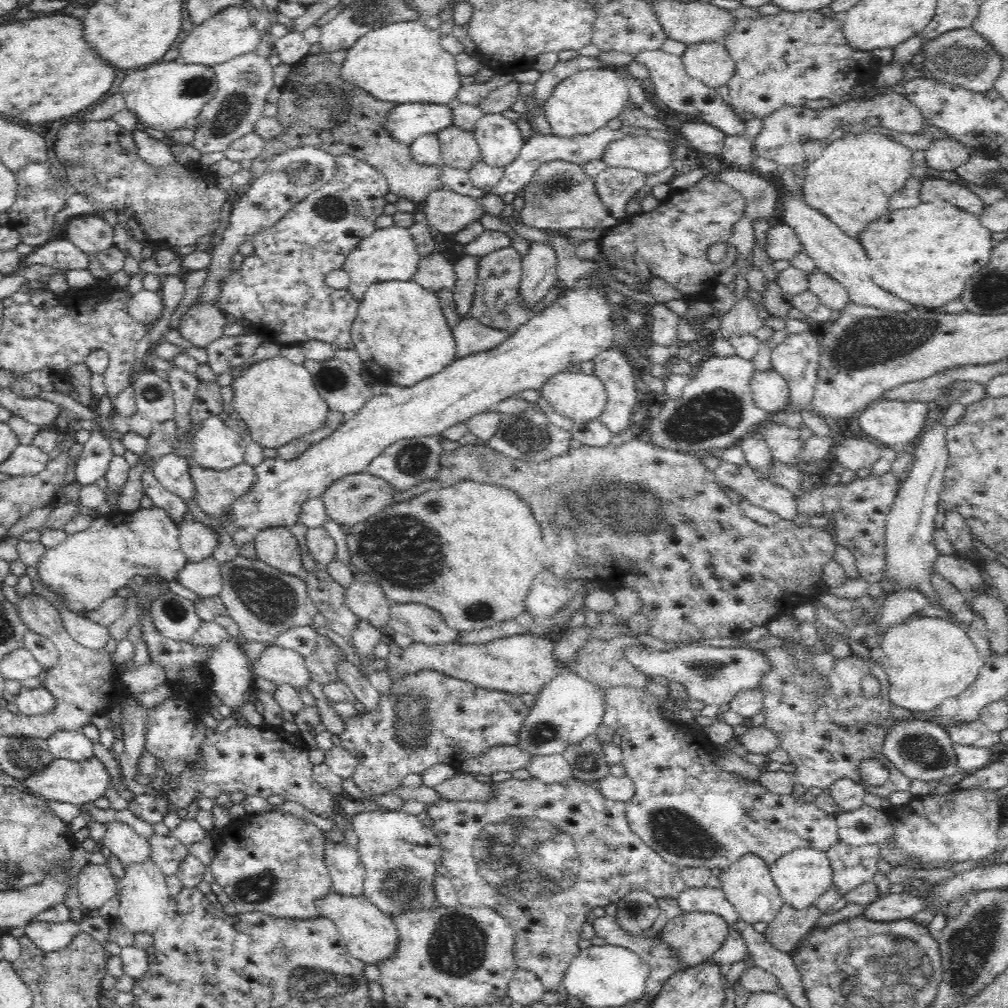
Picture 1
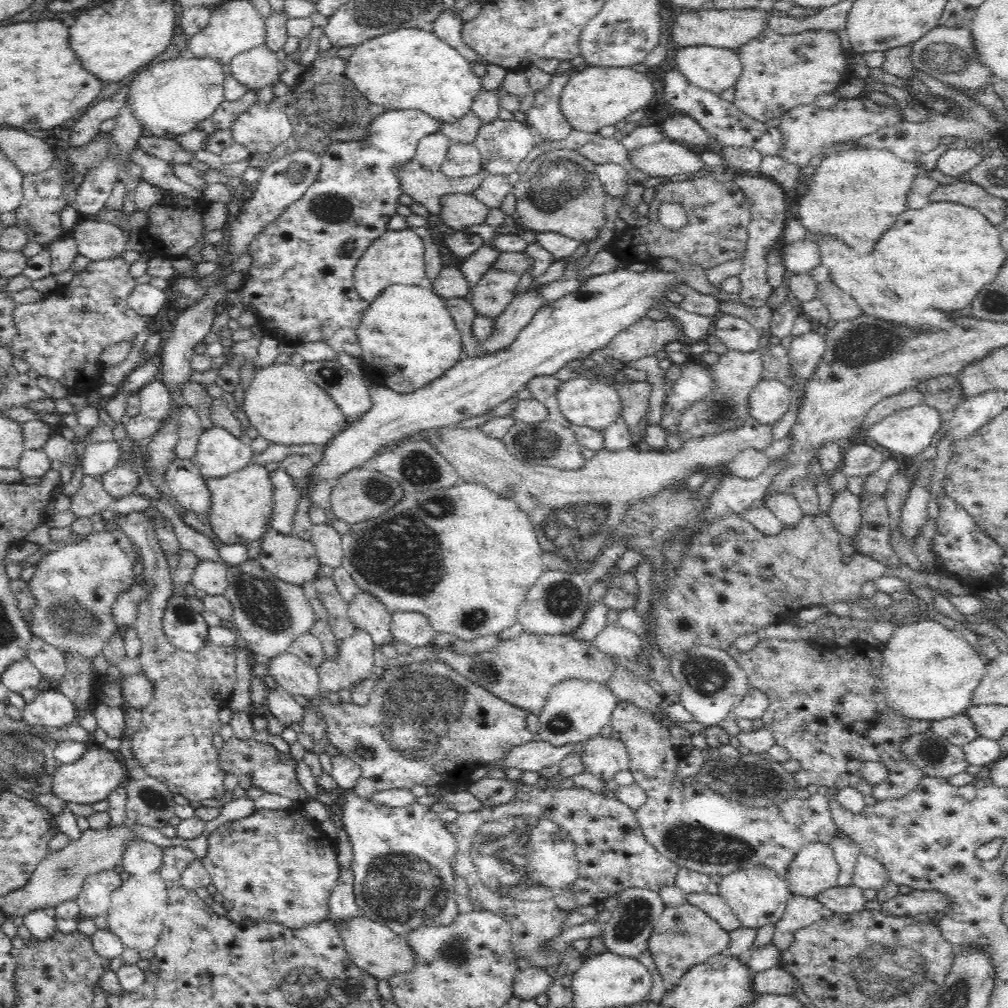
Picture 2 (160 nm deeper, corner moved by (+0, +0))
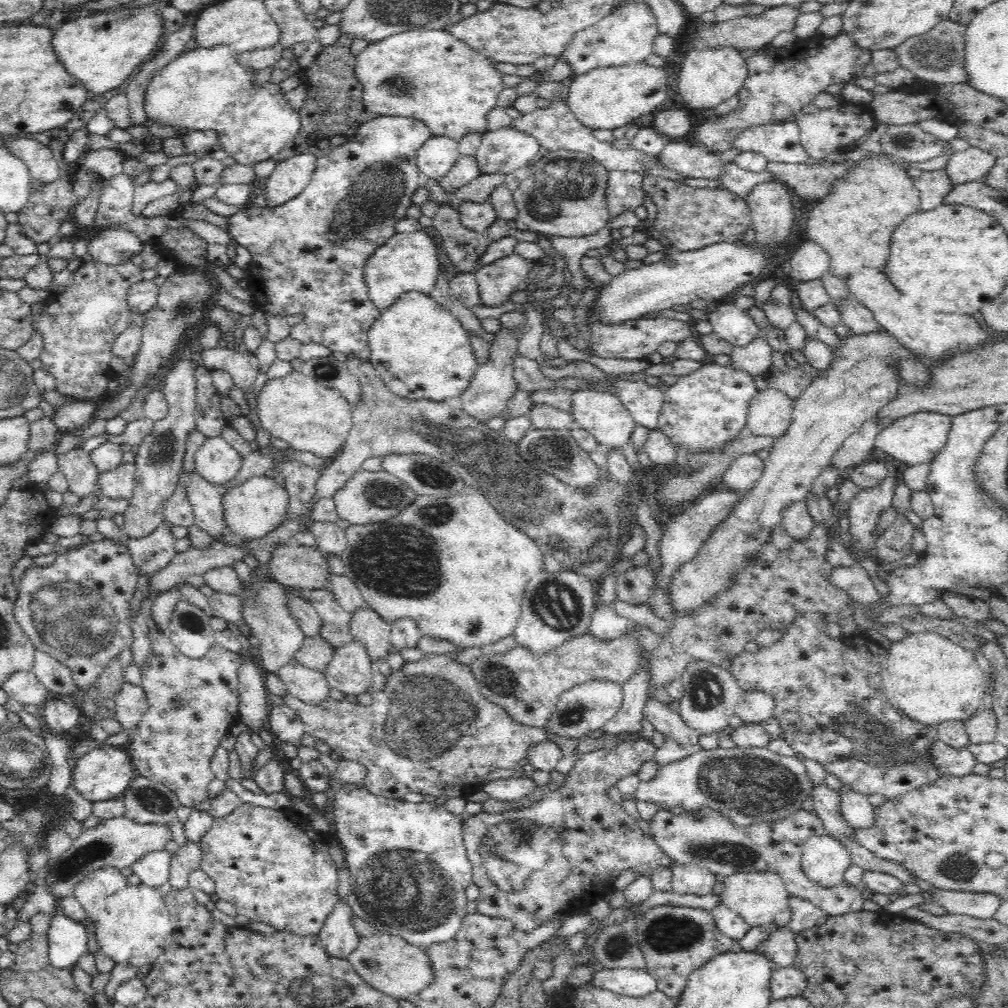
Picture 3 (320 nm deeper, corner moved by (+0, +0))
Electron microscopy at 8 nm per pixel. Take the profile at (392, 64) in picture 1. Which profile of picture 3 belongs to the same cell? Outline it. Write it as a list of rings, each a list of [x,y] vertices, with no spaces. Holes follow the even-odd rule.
[[[417,28],[371,42],[357,55],[354,74],[362,86],[363,105],[379,116],[412,116],[432,131],[433,136],[447,136],[457,143],[466,135],[486,130],[486,114],[496,108],[500,92],[506,88],[502,72],[488,56],[474,51],[450,31]]]

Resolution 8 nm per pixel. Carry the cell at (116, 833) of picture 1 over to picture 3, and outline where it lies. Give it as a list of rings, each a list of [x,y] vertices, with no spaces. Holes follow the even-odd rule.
[[[164,850],[148,852],[131,869],[144,885],[158,888],[169,882],[172,855]]]

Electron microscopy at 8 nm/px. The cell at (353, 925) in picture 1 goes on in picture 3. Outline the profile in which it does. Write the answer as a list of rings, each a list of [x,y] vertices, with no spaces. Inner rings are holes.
[[[378,931],[373,937],[360,938],[356,950],[350,953],[348,959],[364,982],[392,998],[408,1000],[410,996],[428,988],[428,984],[434,980],[426,949],[410,944],[401,936]]]

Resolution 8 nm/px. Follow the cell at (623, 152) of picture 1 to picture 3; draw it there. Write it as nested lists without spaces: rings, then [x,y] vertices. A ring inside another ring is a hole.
[[[668,142],[658,154],[660,165],[686,177],[720,178],[729,162],[710,153],[704,145],[689,145],[685,142]]]

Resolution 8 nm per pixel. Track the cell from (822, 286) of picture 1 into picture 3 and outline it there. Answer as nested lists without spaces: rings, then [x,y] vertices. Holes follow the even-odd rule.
[[[850,297],[836,305],[842,314],[843,324],[850,327],[851,333],[868,335],[880,332],[881,327],[873,316],[856,298]]]

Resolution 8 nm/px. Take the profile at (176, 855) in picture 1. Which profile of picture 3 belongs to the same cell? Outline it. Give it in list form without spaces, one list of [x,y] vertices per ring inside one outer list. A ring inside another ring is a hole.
[[[187,841],[172,855],[169,882],[172,888],[189,887],[190,874],[201,869],[202,849],[199,842]]]

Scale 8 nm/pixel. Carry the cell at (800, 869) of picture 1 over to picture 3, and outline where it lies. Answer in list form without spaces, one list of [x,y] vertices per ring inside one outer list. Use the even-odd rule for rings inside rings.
[[[828,832],[811,836],[803,844],[800,866],[805,876],[824,888],[841,886],[853,864],[850,849]]]

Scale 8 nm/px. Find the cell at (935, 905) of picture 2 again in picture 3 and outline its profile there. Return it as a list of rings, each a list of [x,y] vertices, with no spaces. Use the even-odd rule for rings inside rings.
[[[936,889],[930,894],[934,902],[943,906],[948,913],[965,914],[974,918],[993,918],[997,908],[1004,900],[998,895],[983,892],[970,891],[940,891]]]

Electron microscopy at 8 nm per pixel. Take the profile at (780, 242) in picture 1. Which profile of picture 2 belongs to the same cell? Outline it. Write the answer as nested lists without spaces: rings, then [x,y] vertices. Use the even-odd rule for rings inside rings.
[[[807,237],[801,241],[779,246],[787,270],[795,274],[809,274],[821,265],[821,253],[818,243]]]

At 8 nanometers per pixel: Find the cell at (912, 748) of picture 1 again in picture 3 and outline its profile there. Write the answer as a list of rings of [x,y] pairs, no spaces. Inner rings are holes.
[[[941,739],[933,743],[928,754],[940,775],[967,776],[977,764],[976,758],[967,746],[952,747]]]

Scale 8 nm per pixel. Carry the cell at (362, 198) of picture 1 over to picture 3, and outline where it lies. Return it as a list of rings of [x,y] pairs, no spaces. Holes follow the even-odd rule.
[[[377,116],[374,120],[368,120],[358,128],[356,136],[344,144],[333,148],[326,156],[317,159],[316,168],[313,177],[308,186],[296,197],[288,199],[288,202],[279,204],[275,207],[266,205],[265,207],[253,207],[251,205],[242,208],[236,214],[228,217],[228,228],[226,230],[232,238],[232,241],[240,247],[246,247],[252,255],[252,261],[247,265],[247,275],[249,289],[253,296],[253,303],[260,308],[264,314],[273,316],[295,316],[302,315],[304,322],[296,324],[290,332],[290,337],[300,341],[302,344],[310,342],[323,344],[333,352],[343,352],[347,357],[358,357],[362,360],[369,360],[371,350],[368,346],[368,334],[372,326],[378,321],[381,312],[373,304],[369,296],[369,289],[365,282],[364,268],[367,261],[373,256],[378,248],[386,244],[386,241],[395,235],[396,222],[406,218],[406,210],[412,206],[412,196],[416,194],[416,189],[421,187],[422,174],[417,165],[417,154],[424,143],[432,138],[432,131],[420,120],[412,116]]]

